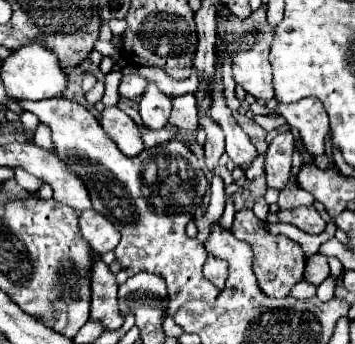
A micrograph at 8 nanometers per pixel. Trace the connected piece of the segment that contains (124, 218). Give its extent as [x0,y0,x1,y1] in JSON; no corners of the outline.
[18,96,220,316]

